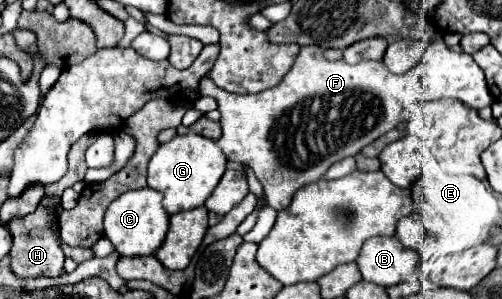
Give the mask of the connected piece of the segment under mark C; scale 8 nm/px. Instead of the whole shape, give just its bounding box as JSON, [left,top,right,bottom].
[103,188,169,256]

